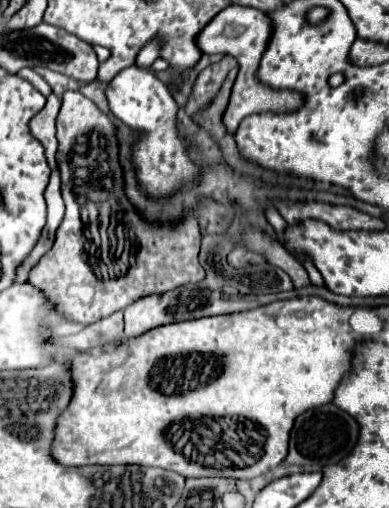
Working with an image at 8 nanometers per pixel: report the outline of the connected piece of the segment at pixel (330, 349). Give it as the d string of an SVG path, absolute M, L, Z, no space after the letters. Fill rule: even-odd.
M295 297L233 315L203 317L197 319L197 323L161 325L143 335L119 339L99 357L79 351L65 355L57 361L61 361L71 375L73 397L65 413L57 417L51 455L57 463L69 467L135 463L169 469L183 477L213 477L217 469L201 469L201 465L185 461L181 453L173 453L173 445L165 441L165 429L169 429L173 421L185 421L185 417L245 417L245 421L261 425L261 433L265 433L265 453L261 453L257 465L245 469L245 479L263 475L287 457L289 429L297 413L333 401L337 381L349 371L351 349L363 339L349 327L353 311L355 307L339 307L319 297Z

